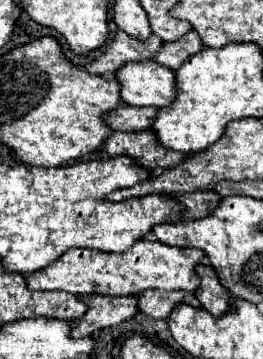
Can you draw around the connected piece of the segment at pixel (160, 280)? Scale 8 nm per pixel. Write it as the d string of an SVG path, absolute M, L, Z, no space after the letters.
M138 240L130 250L122 254L70 248L50 266L32 272L24 278L30 290L64 290L76 296L136 296L148 288L194 292L200 284L200 278L194 268L200 264L202 258L204 252L198 248L174 248L160 242Z

